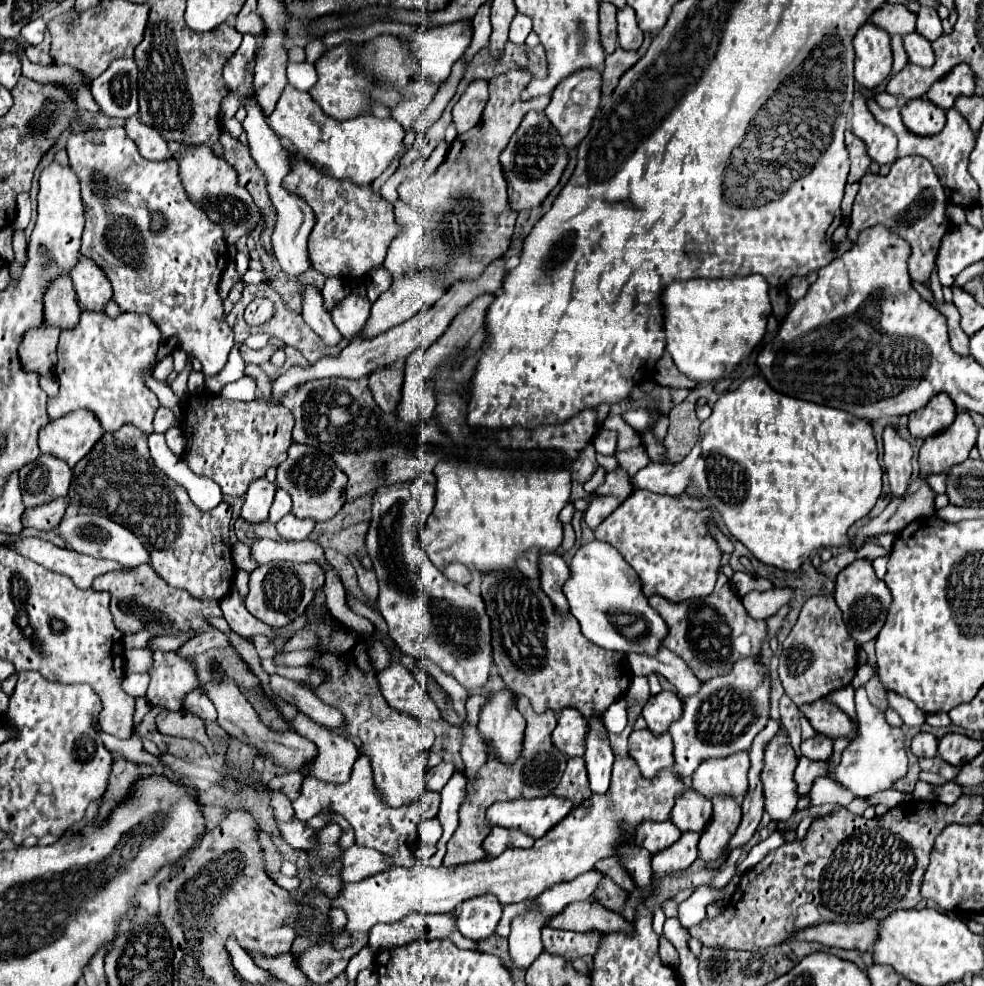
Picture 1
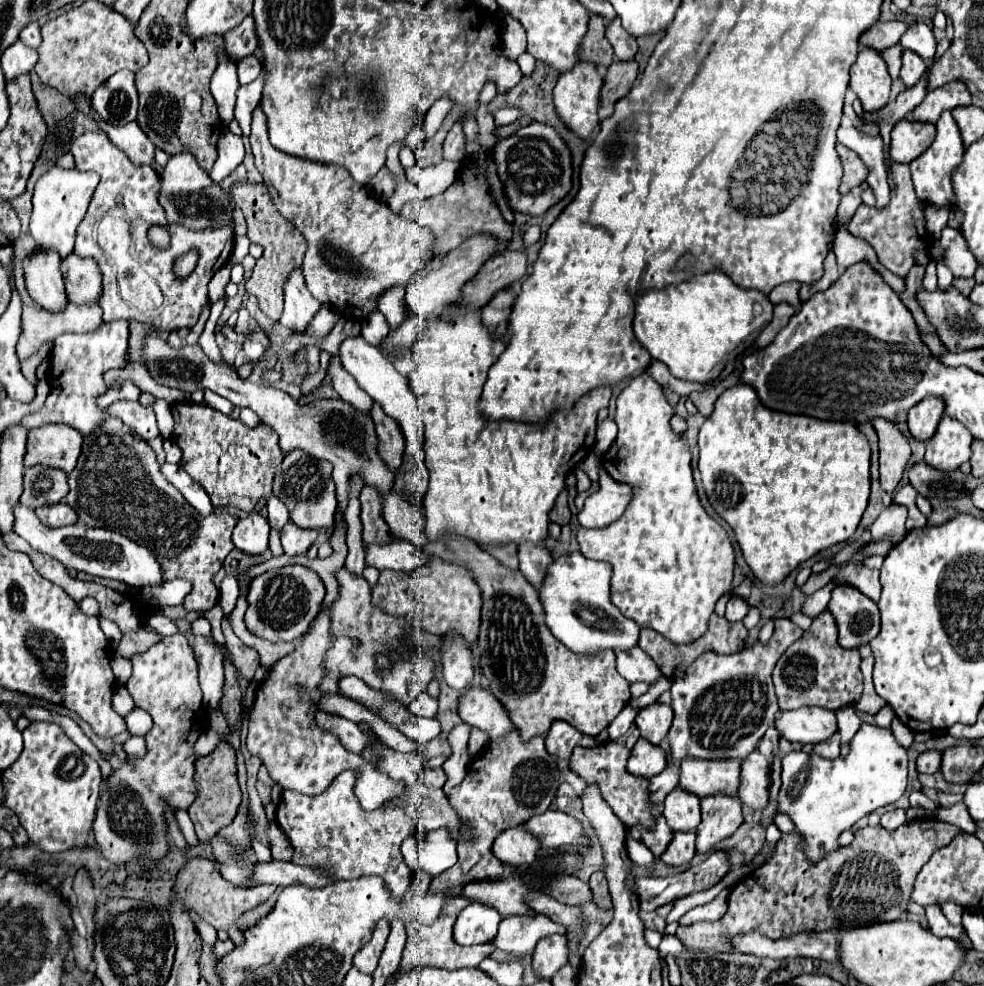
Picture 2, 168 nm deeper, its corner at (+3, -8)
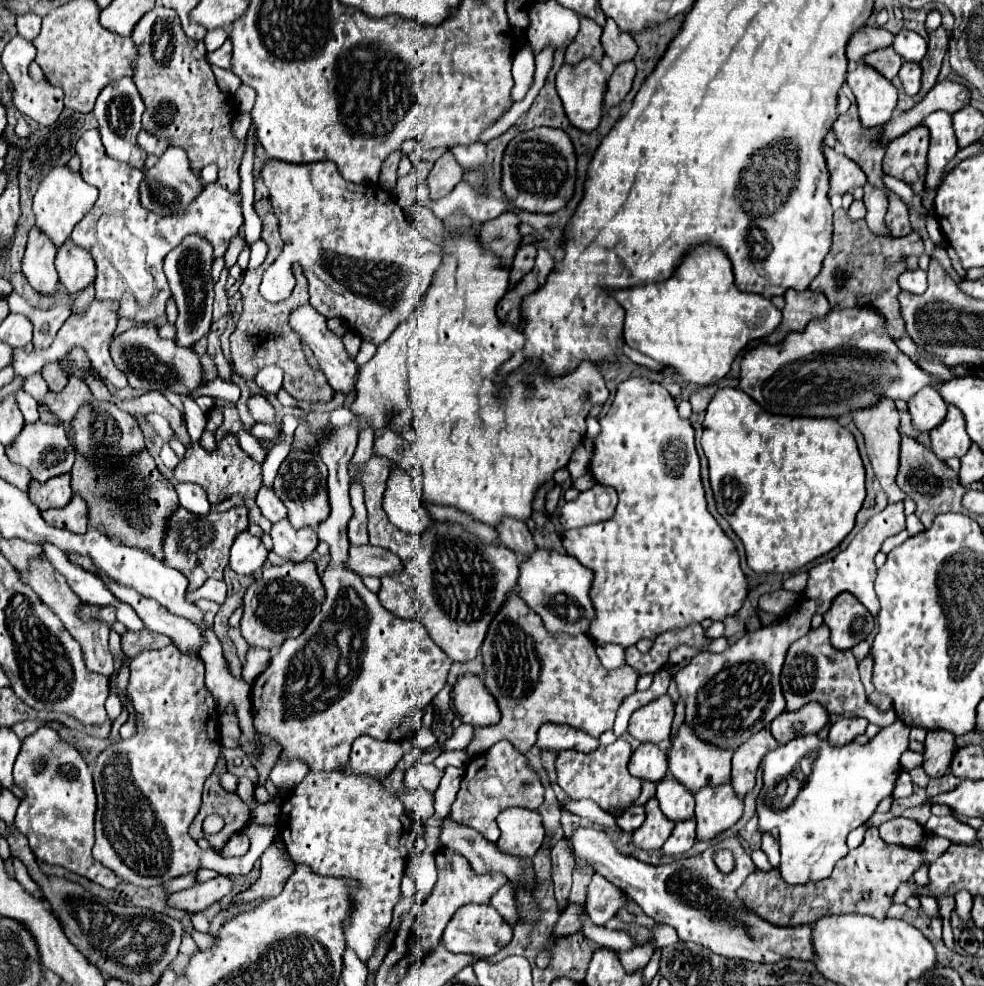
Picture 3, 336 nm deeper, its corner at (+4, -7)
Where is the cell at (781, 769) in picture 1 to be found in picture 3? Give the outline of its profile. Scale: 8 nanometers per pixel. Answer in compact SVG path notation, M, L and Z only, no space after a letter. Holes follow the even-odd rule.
M762 728L752 736L744 746L734 750L732 758L732 788L738 794L738 798L744 798L748 792L754 790L756 784L756 772L762 762L762 758L778 748L778 742L770 734L768 728Z

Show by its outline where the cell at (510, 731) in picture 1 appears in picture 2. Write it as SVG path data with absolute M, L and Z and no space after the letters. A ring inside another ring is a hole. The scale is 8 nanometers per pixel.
M485 687L467 689L459 697L457 711L467 725L485 731L493 741L513 731L507 709Z

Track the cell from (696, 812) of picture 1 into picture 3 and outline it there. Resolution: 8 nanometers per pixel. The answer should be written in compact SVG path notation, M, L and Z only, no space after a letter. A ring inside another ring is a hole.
M670 776L656 786L656 800L660 802L660 810L674 822L694 818L694 794Z

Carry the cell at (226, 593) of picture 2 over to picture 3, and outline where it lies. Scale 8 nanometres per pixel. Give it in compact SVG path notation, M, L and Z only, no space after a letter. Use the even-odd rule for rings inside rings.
M208 578L200 588L192 590L192 592L186 592L188 602L196 602L200 598L208 598L208 600L214 600L218 604L224 604L224 600L226 600L226 584L222 580Z

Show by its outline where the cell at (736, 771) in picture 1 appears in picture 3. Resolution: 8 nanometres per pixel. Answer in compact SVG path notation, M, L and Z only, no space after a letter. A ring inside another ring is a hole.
M682 726L676 738L672 738L672 748L668 754L668 770L690 792L698 792L704 786L720 786L730 782L730 758L732 758L732 750L712 748L710 744L696 740L696 736L692 736L692 732L688 732L688 728Z

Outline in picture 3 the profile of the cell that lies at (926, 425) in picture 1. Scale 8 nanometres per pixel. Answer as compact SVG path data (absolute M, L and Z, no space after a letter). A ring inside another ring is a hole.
M928 386L912 396L912 400L908 402L908 410L912 416L912 426L920 432L930 432L940 424L940 420L944 420L946 402L932 386Z

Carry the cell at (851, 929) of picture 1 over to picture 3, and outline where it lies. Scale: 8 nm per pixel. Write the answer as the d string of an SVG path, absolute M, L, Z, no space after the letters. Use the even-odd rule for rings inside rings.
M576 828L570 836L570 844L576 858L586 860L590 866L594 866L596 872L600 872L612 884L622 888L628 894L628 898L632 898L642 908L642 912L652 916L658 924L674 926L680 940L690 940L700 946L706 946L708 950L720 956L748 962L816 958L810 926L774 926L766 920L756 918L756 914L748 914L748 910L742 908L740 900L736 898L736 890L738 886L742 886L744 878L748 878L748 874L756 870L756 866L750 854L740 844L740 840L734 836L720 840L716 846L710 846L708 850L696 856L660 866L640 862L632 856L622 856L616 850L612 838L606 832L594 828ZM720 848L726 848L734 854L734 870L728 874L720 872L714 864L714 852Z

